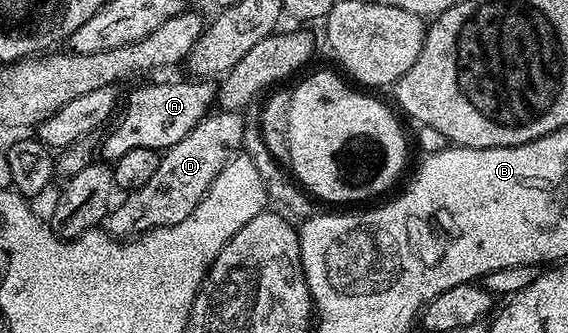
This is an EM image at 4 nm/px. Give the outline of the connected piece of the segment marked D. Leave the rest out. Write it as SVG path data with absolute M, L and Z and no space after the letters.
M218 109L205 115L203 121L195 124L179 144L164 151L159 160L159 168L151 175L151 180L143 188L130 190L125 198L116 203L107 215L107 230L115 238L128 240L145 234L148 230L158 230L179 220L187 220L191 212L203 200L211 188L215 176L242 149L241 141L245 131L244 117L236 110Z

